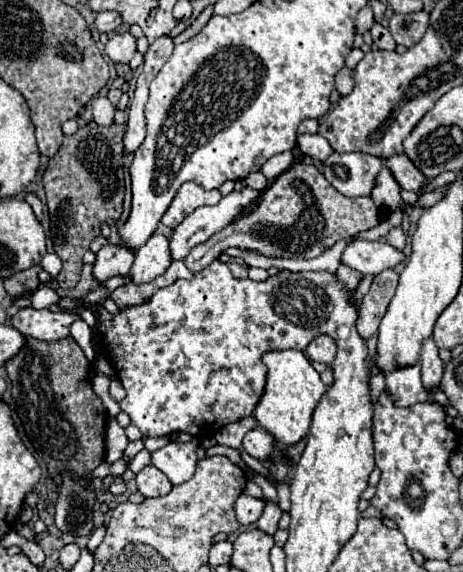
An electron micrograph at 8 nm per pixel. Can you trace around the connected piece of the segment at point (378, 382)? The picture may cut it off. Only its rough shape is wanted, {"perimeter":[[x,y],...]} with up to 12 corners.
{"perimeter":[[376,374],[370,380],[370,400],[378,402],[384,392],[384,376]]}

